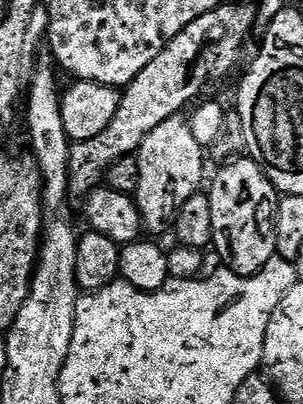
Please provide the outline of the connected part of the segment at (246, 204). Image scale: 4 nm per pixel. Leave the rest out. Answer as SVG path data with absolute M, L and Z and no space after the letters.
M250 157L228 161L218 168L215 180L211 183L209 194L213 205L213 251L219 254L224 268L237 275L252 276L262 271L270 259L276 258L277 252L277 209L281 198L266 171Z

